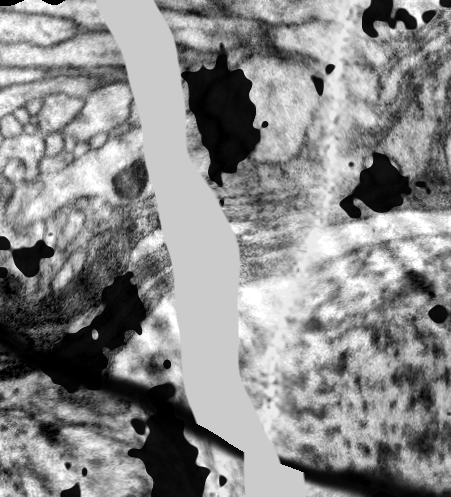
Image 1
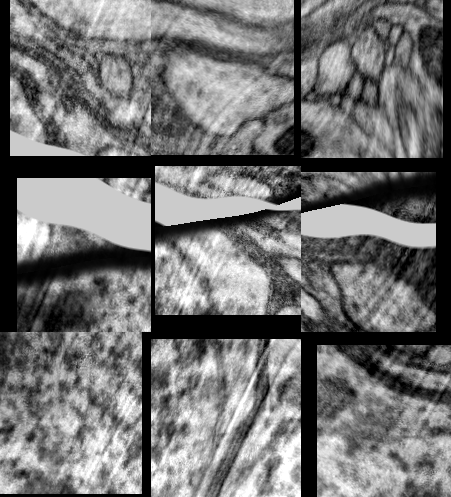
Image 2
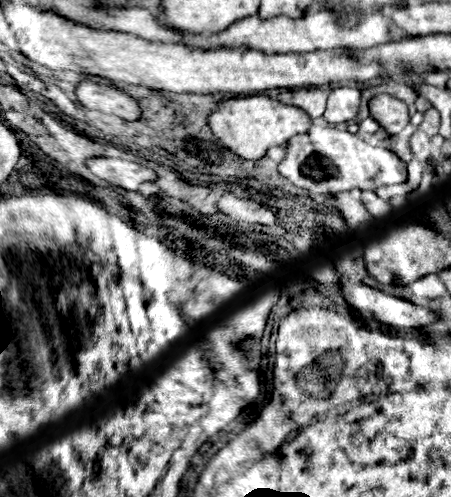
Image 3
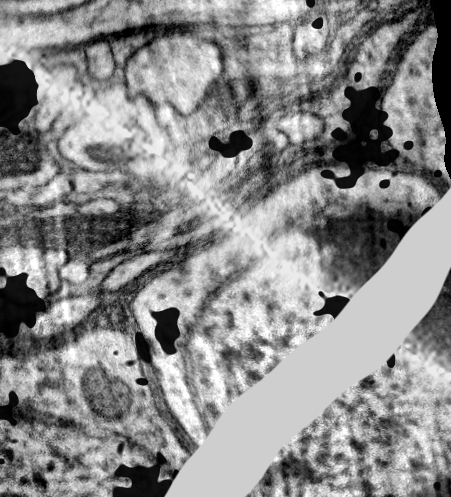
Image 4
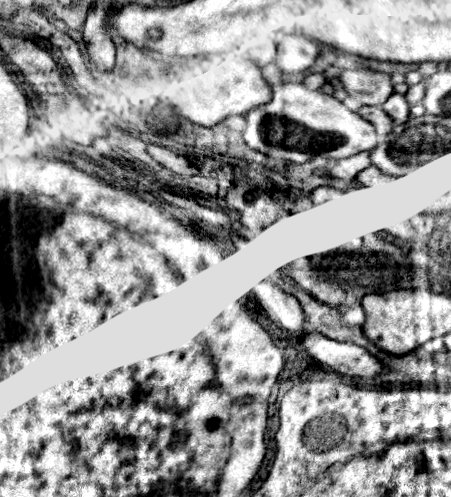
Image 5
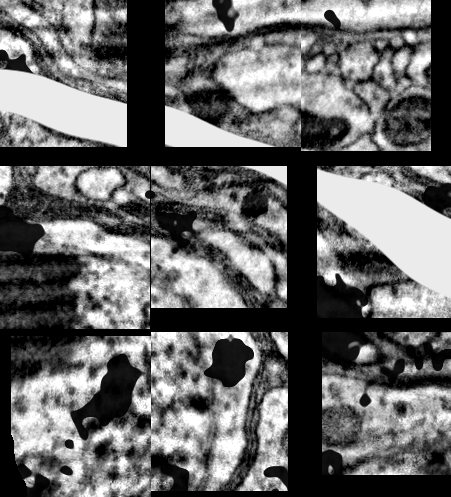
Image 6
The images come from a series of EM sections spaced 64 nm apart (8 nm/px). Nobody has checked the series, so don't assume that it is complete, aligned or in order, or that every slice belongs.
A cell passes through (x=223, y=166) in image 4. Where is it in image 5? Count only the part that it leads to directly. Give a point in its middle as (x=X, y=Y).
(x=176, y=164)

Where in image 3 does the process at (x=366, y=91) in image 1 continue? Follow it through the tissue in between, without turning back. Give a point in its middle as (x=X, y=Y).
(x=108, y=100)

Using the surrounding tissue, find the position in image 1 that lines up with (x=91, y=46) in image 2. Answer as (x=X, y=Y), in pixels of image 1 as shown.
(x=387, y=45)

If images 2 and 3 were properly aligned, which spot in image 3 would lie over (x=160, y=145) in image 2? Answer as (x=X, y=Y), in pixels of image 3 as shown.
(x=194, y=164)

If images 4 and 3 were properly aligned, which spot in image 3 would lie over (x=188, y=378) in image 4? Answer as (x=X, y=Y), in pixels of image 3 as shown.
(x=209, y=369)

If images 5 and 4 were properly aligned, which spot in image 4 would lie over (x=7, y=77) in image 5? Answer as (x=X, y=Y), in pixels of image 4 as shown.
(x=401, y=64)

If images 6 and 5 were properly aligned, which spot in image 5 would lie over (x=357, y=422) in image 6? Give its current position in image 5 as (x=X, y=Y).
(x=342, y=430)

